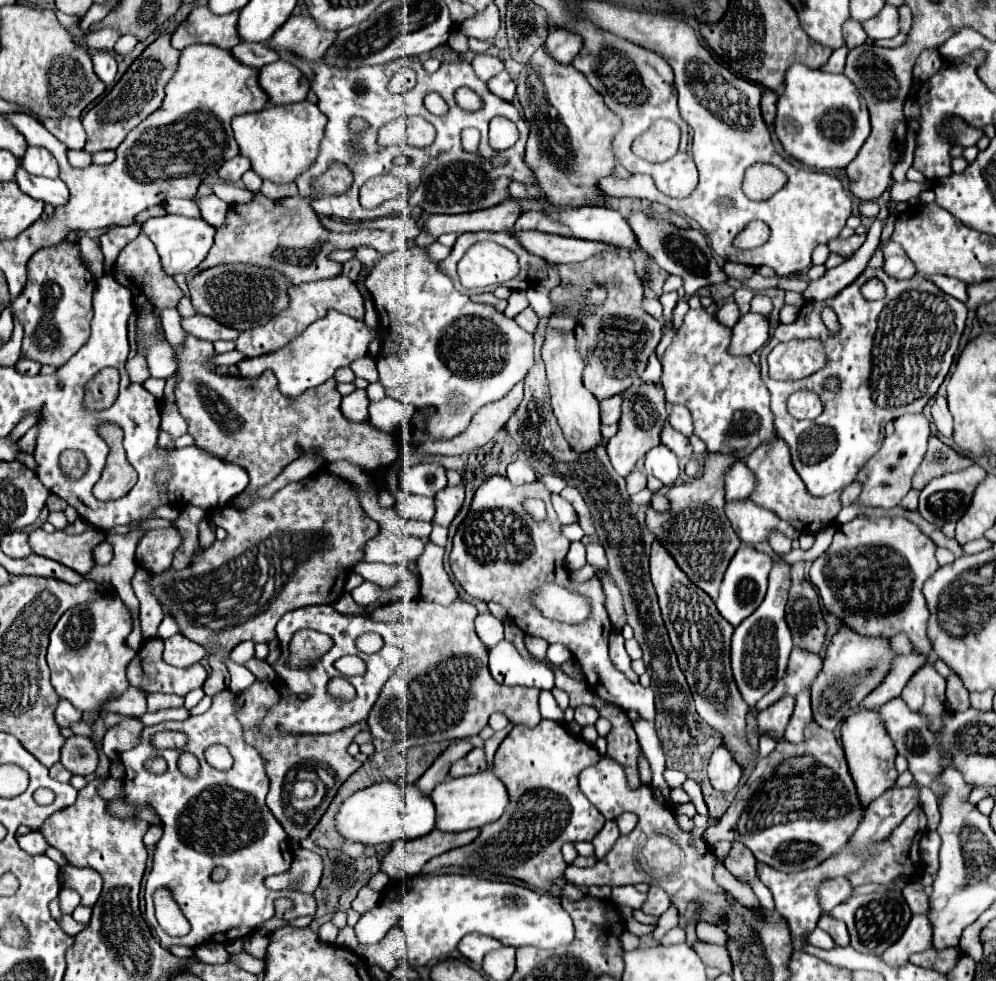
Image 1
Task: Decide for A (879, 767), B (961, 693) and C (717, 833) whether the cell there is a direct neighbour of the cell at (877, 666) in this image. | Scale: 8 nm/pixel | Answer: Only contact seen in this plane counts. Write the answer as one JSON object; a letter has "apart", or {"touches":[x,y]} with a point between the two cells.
{"A":{"touches":[845,717]},"B":"apart","C":{"touches":[823,727]}}

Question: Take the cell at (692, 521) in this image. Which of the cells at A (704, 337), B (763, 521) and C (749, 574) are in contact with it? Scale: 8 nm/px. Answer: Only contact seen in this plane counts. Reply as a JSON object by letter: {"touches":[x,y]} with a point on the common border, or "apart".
{"A":{"touches":[723,453]},"B":{"touches":[730,523]},"C":{"touches":[725,571]}}

